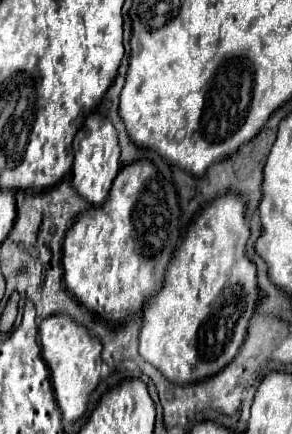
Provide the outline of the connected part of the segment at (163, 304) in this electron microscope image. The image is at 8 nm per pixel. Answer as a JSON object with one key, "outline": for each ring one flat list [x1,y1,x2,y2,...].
{"outline":[[235,192,217,196,199,212,199,216,185,232,185,238,181,240,175,256,171,258,171,264,167,266,167,280,163,280,163,288,155,294,155,300,143,308,139,354,149,364,153,364,169,382,181,386,209,378,221,372,243,346,249,320,253,318,259,302,257,268,245,254,245,242,249,236,251,230,245,220,245,198]]}

